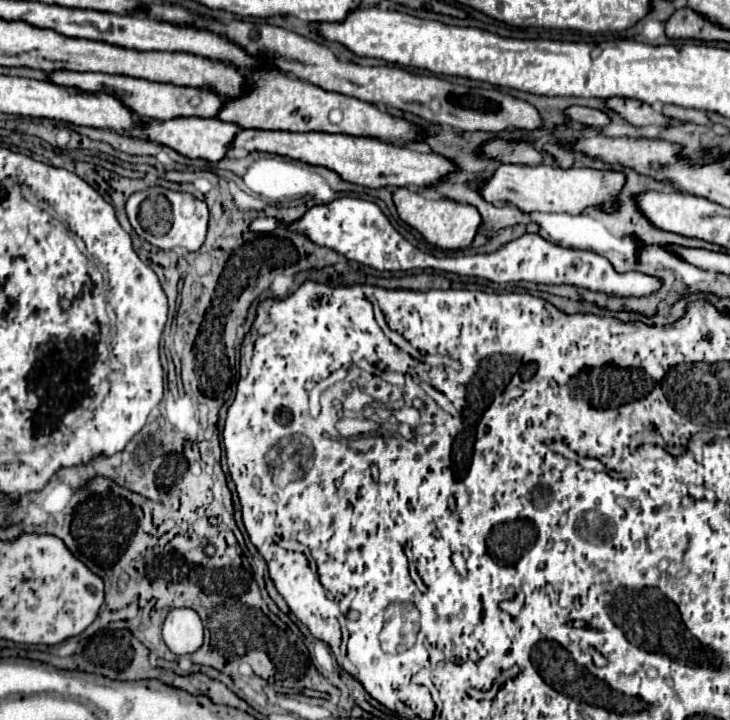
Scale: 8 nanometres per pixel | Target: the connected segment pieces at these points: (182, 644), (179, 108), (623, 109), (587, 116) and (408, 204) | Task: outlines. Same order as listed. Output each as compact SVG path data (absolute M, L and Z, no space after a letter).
M173 609L163 625L163 641L175 655L189 655L203 645L203 623L193 609Z
M53 71L47 77L55 85L77 87L81 91L103 91L125 103L131 113L141 119L173 119L173 117L217 117L223 101L213 91L197 91L197 87L173 87L171 83L149 83L147 79L129 79L125 75L109 73L77 73L77 71Z
M605 99L605 107L621 115L627 123L635 127L647 127L647 125L671 125L671 119L659 113L659 109L641 103L639 99Z
M569 107L567 115L573 121L585 123L585 125L595 125L595 127L603 127L609 123L609 117L597 109L589 109L589 107Z
M399 187L393 193L393 201L399 217L413 229L417 229L427 243L437 245L441 249L465 249L475 239L475 233L481 225L481 215L473 205L463 205L451 199L425 199L417 195L413 189Z

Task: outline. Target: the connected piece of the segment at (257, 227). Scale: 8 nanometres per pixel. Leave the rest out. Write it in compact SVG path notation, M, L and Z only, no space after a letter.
M263 217L263 219L255 219L255 221L249 225L249 231L253 231L253 233L271 233L271 231L275 231L279 225L281 225L281 223L279 223L277 219L273 219L273 217Z

